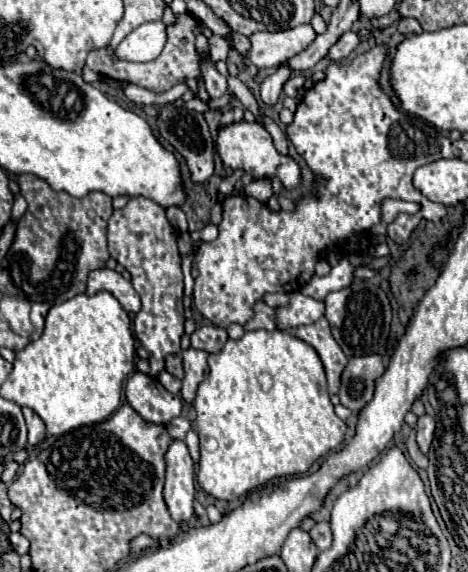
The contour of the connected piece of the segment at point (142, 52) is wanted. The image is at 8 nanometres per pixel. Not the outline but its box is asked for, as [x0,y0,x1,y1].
[114,23,166,63]

